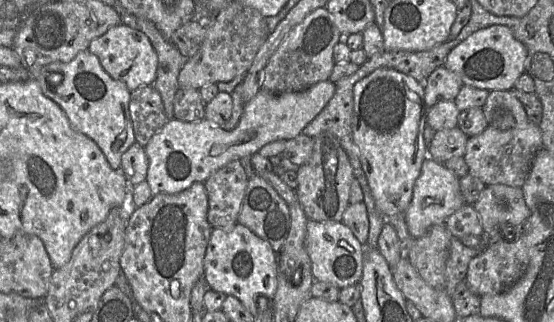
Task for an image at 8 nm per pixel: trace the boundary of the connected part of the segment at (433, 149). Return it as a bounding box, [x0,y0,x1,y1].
[428,127,468,163]

